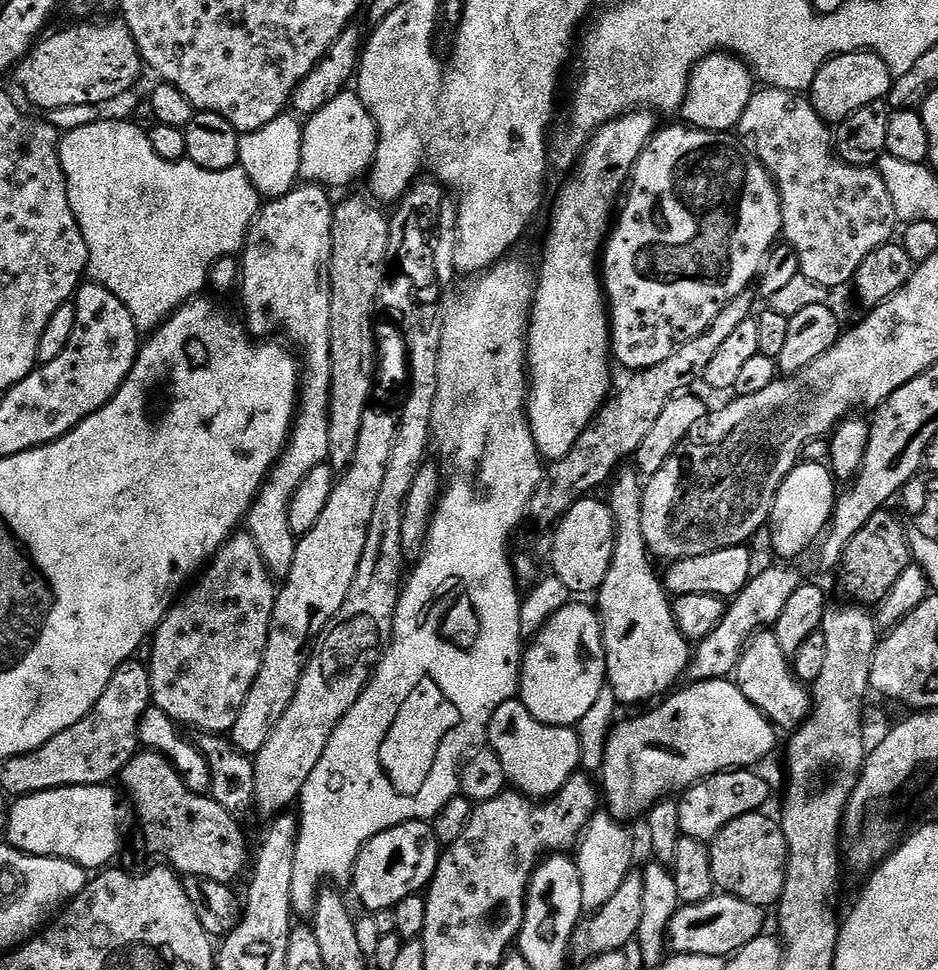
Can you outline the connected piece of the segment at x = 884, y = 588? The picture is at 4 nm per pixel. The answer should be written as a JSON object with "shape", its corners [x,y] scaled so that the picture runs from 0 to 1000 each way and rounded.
{"shape":[[[939,526],[906,555],[906,563],[902,563],[900,573],[893,582],[896,590],[896,606],[903,618],[916,621],[921,625],[937,624],[945,612],[949,612],[949,604],[957,600],[962,588],[966,588],[973,580],[972,568],[968,562],[968,548],[964,540],[948,526]]]}

